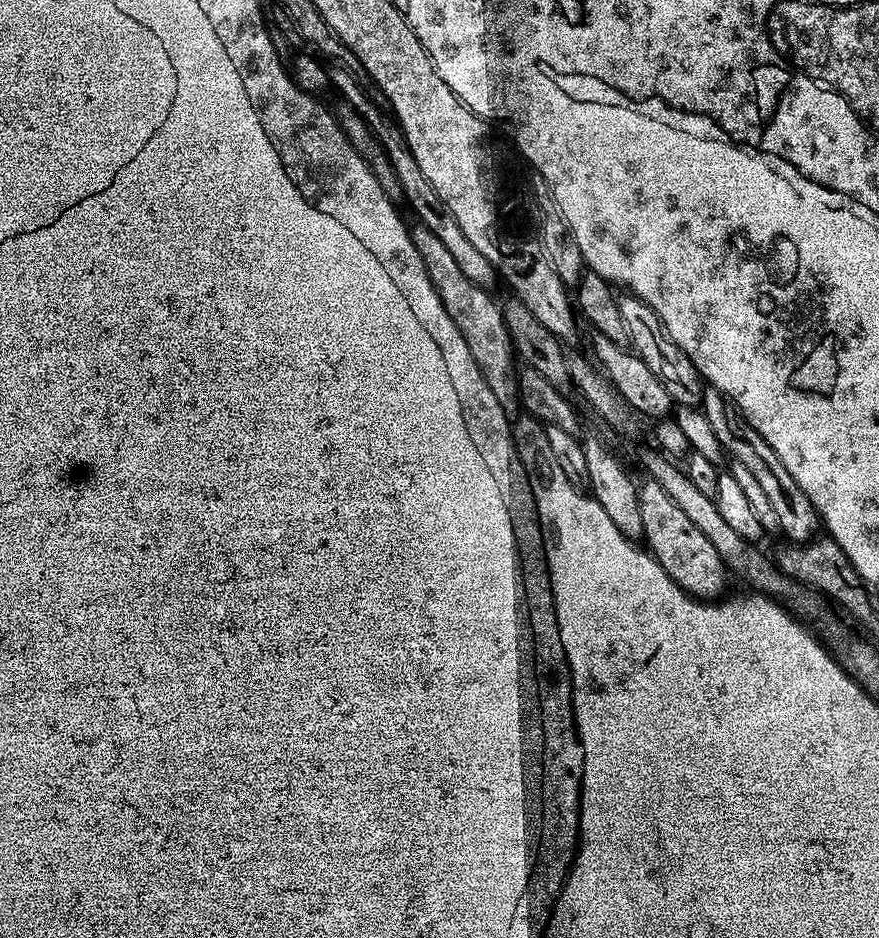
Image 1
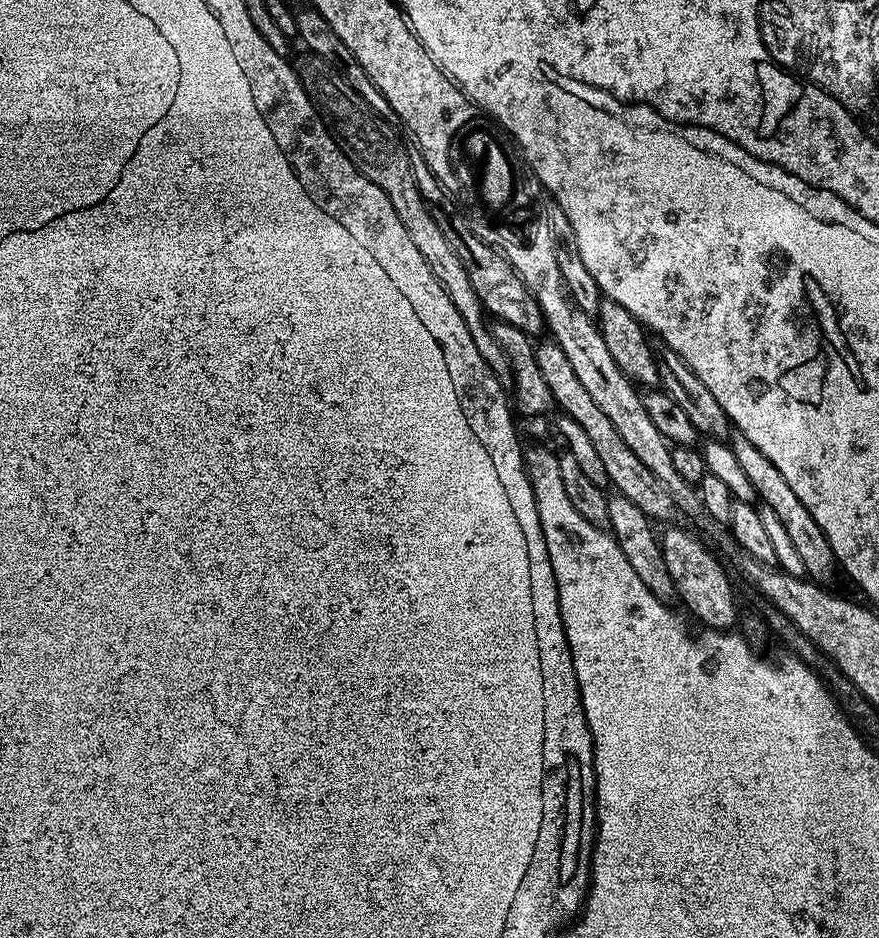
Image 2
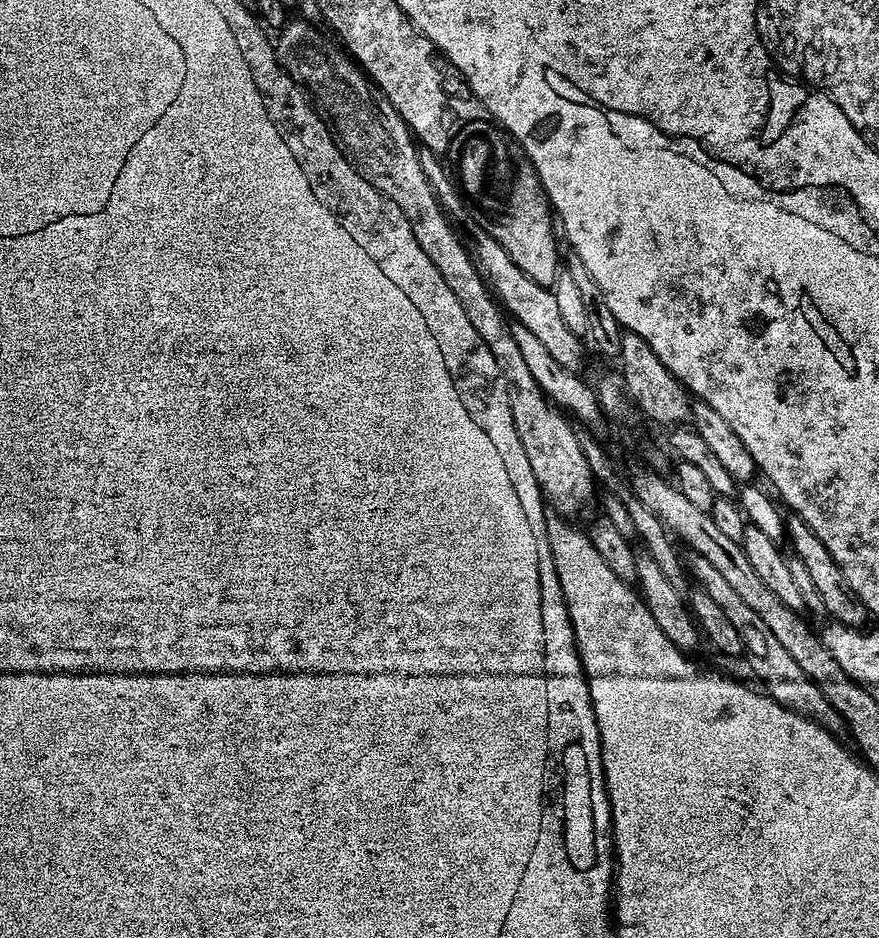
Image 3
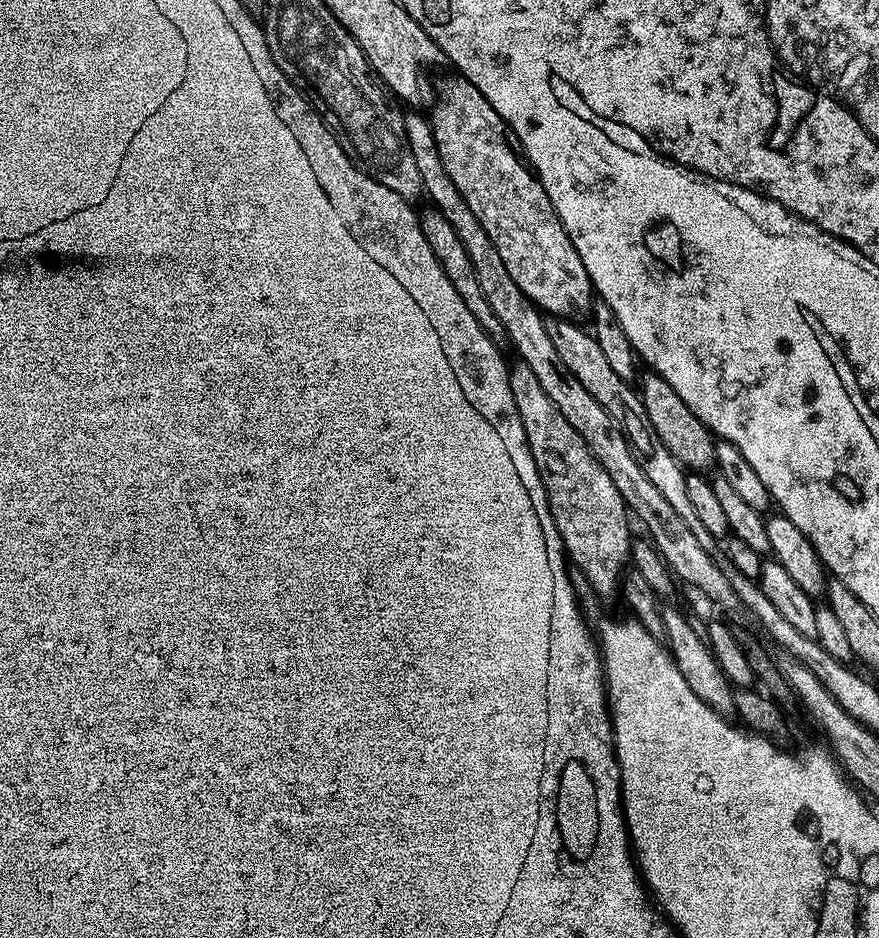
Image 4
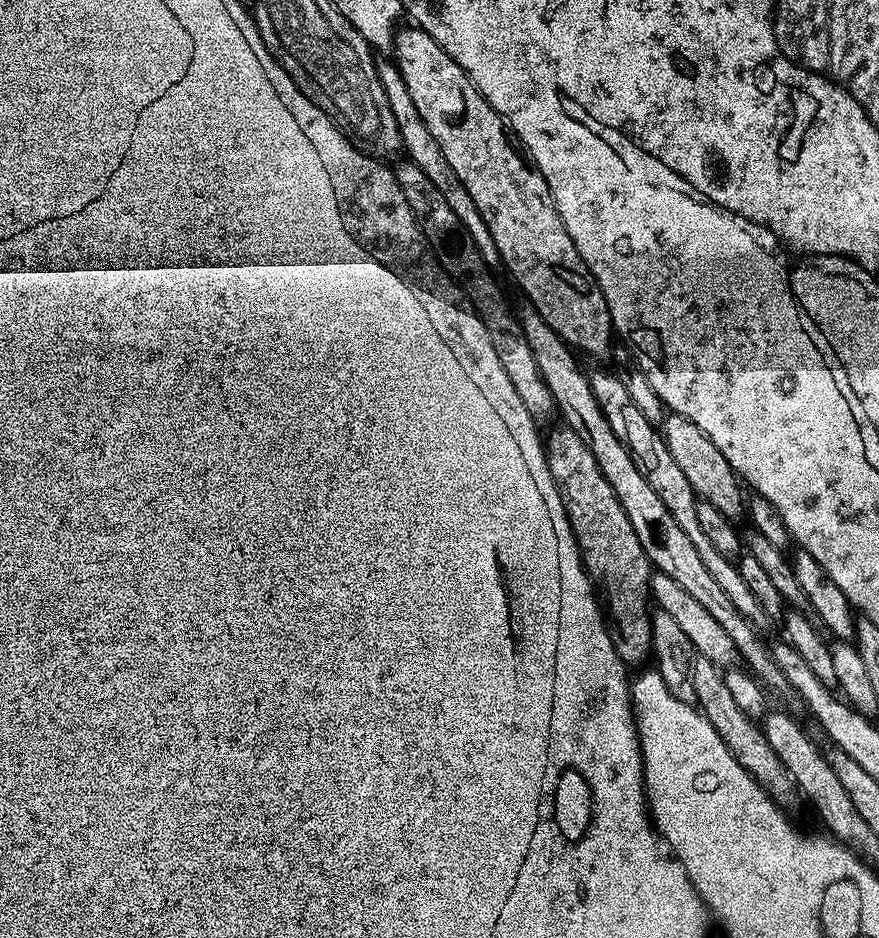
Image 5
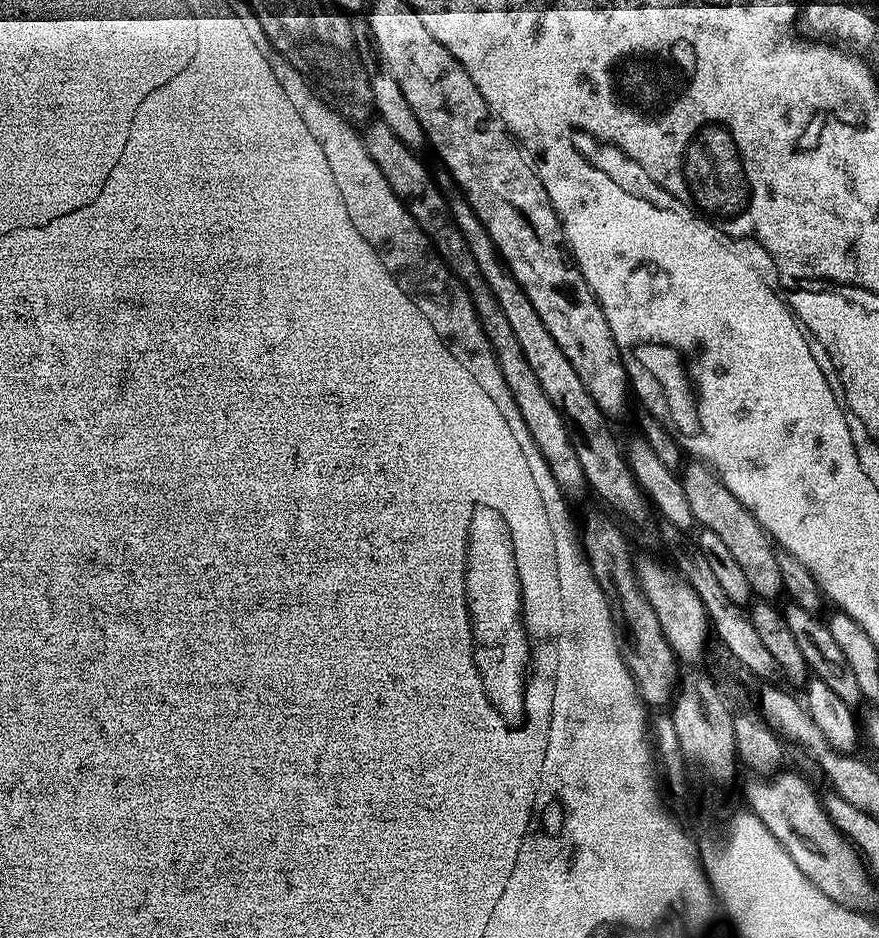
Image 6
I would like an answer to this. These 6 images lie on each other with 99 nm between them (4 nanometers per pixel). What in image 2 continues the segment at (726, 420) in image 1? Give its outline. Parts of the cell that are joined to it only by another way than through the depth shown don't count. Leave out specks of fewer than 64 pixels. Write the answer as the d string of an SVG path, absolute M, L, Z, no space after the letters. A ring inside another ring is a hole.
M737 435L735 439L736 441L732 440L730 444L734 457L738 458L746 478L750 478L750 486L754 486L759 503L770 506L775 511L775 516L779 517L787 536L794 542L795 551L805 566L805 577L813 580L815 584L832 586L836 580L836 572L838 576L838 565L830 542L826 542L826 534L822 534L822 526L818 526L810 510L802 506L798 494L794 494L794 489L788 485L786 478L782 478L778 466L774 466L774 462L770 462L770 458L766 458L766 454L762 454L762 450L758 450L758 446L750 443L745 436Z

